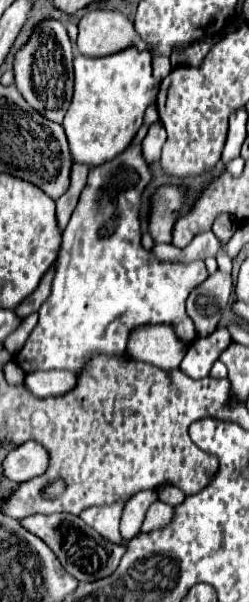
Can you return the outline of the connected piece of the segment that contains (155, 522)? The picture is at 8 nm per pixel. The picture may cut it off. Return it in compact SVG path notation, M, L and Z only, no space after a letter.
M162 501L153 503L145 515L146 533L166 527L172 518L173 507Z

